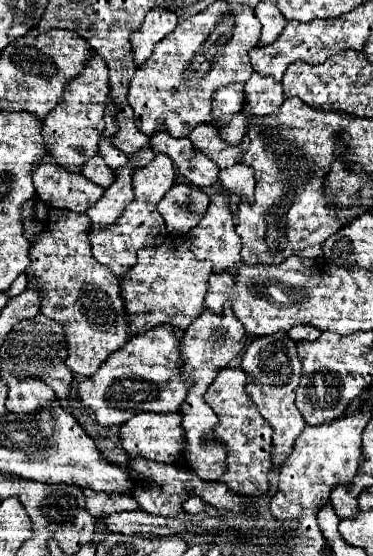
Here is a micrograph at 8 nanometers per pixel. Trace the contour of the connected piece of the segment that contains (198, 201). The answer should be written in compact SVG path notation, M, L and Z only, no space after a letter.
M172 185L158 203L158 213L164 217L168 233L184 235L200 223L208 209L208 195L194 185Z

